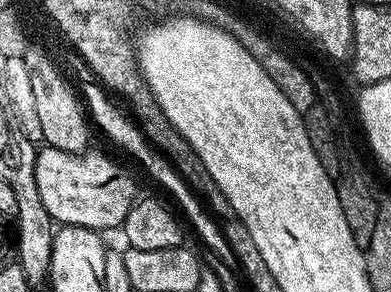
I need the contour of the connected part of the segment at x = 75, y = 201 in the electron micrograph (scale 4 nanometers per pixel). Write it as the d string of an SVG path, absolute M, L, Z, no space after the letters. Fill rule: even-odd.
M45 147L37 153L35 180L40 198L58 226L78 225L98 231L124 226L127 211L138 196L133 177L107 154L93 152L78 155Z

